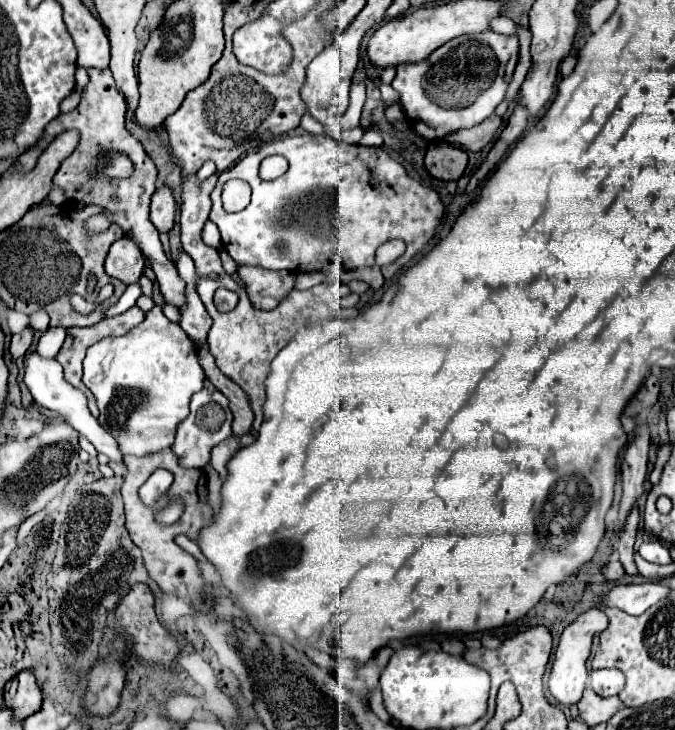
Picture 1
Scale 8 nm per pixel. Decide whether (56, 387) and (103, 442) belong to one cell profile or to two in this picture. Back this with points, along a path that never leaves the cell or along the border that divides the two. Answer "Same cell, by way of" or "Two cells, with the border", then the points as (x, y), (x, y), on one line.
Same cell, by way of (78, 413)

